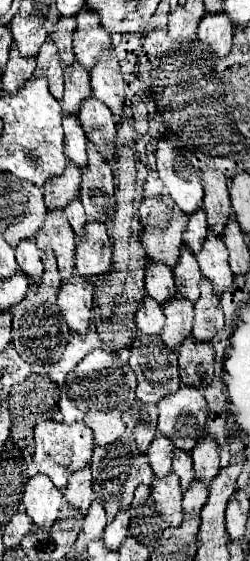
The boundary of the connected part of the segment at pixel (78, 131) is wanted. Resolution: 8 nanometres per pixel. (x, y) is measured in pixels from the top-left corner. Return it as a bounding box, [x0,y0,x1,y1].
[63,114,87,170]

